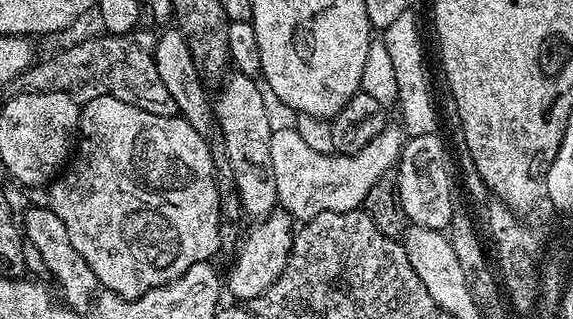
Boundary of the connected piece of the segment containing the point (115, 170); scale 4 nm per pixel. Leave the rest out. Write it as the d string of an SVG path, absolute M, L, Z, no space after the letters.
M99 96L95 100L81 106L81 121L79 123L79 141L71 161L64 167L63 173L48 187L47 205L49 209L63 220L63 228L67 228L67 236L71 236L71 244L83 260L95 272L102 287L115 292L120 298L130 300L143 296L147 291L174 282L191 264L208 262L221 249L221 197L217 191L217 181L213 175L213 153L209 151L209 142L199 136L191 124L183 117L155 116L151 112L143 112L143 108L135 108L131 104L123 104L123 100L115 100L115 96Z

